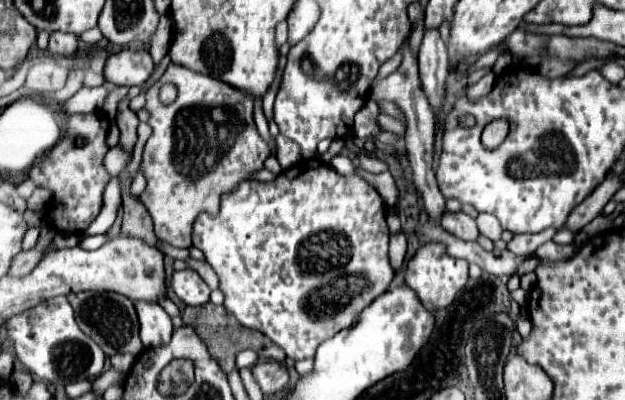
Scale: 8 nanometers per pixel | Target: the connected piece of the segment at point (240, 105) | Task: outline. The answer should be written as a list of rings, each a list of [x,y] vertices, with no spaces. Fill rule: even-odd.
[[[168,65],[164,75],[146,91],[146,109],[150,111],[152,137],[142,151],[140,169],[146,177],[146,189],[138,199],[152,215],[156,237],[172,247],[188,249],[196,217],[200,213],[216,215],[222,195],[260,171],[270,147],[256,131],[250,97],[184,65]],[[164,83],[178,87],[178,99],[172,105],[162,105],[158,99]]]

